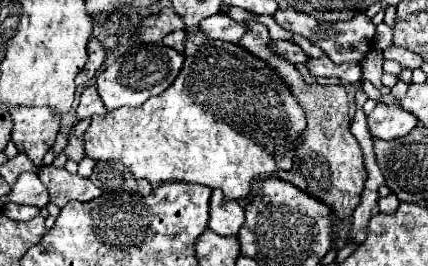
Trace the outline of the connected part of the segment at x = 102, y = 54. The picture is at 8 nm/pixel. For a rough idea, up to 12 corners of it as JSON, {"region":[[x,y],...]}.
{"region":[[98,38],[88,42],[88,62],[76,86],[88,84],[100,70],[106,50]]}

